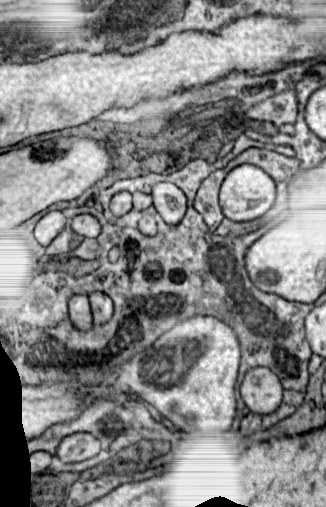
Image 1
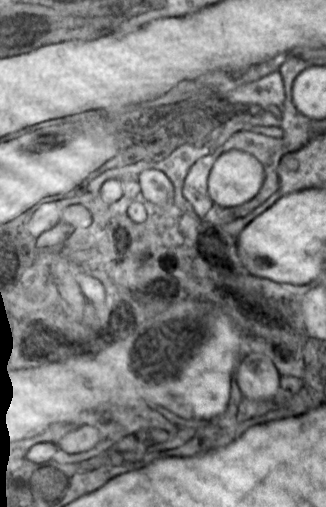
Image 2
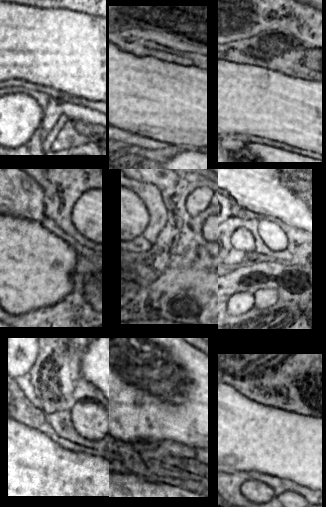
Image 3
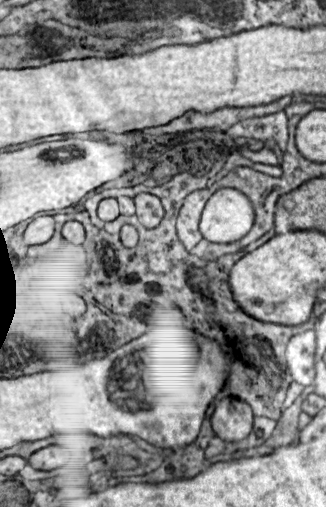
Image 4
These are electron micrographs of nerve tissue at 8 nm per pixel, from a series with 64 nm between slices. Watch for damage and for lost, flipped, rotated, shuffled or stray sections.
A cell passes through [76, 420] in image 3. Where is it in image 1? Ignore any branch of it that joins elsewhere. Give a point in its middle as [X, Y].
[262, 390]

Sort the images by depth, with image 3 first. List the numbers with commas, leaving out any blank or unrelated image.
3, 4, 2, 1

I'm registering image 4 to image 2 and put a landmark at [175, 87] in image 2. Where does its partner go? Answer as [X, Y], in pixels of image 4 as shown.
[179, 116]

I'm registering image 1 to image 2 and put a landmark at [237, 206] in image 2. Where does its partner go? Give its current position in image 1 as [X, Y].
[249, 221]

